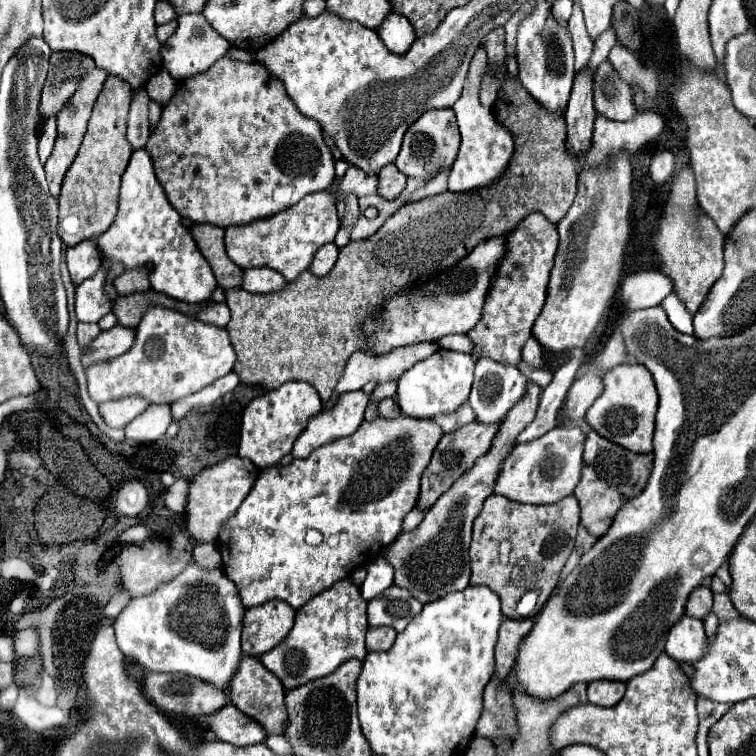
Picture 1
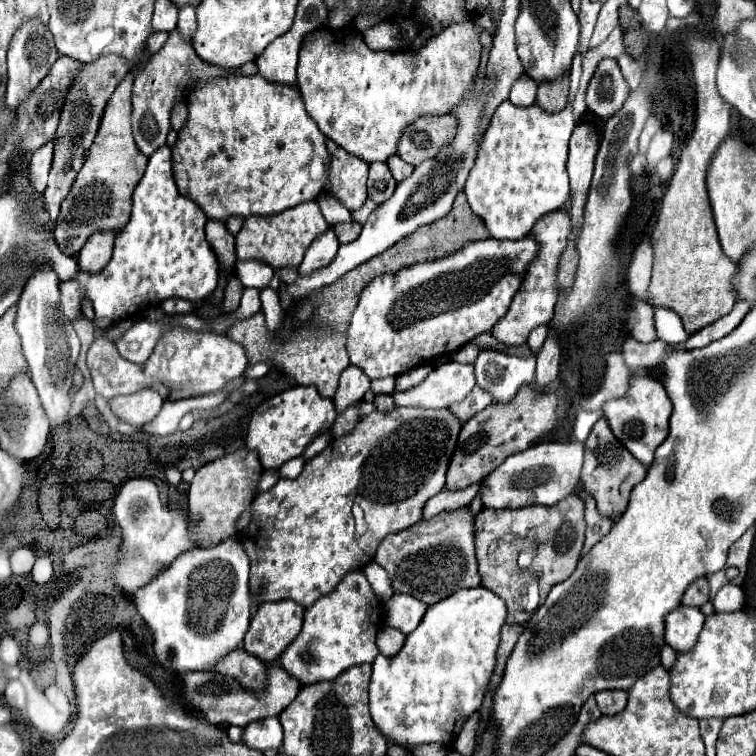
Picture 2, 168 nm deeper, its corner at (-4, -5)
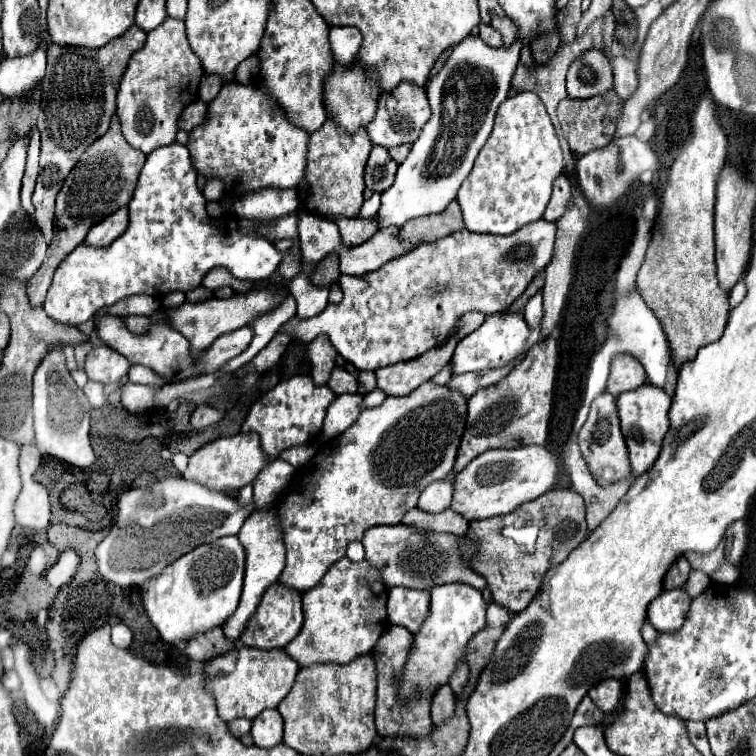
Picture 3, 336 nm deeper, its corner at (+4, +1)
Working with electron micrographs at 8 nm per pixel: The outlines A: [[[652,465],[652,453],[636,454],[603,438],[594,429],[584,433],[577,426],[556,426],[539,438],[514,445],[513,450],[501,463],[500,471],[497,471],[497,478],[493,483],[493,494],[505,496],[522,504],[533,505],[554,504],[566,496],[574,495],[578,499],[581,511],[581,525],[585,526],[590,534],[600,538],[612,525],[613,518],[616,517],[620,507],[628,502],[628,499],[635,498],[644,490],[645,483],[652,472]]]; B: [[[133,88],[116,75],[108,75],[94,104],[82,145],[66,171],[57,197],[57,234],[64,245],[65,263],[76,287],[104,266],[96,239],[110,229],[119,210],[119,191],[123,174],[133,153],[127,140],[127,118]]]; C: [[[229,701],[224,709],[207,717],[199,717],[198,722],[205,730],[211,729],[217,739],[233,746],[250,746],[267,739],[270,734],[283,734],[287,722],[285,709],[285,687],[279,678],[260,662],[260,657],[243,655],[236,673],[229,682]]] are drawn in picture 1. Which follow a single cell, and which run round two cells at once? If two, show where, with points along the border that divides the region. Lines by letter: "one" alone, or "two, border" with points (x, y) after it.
A: two, border (585, 433), (581, 472), (573, 494)
B: two, border (95, 241), (83, 239), (64, 248)
C: two, border (229, 701), (256, 719), (264, 727), (268, 735)

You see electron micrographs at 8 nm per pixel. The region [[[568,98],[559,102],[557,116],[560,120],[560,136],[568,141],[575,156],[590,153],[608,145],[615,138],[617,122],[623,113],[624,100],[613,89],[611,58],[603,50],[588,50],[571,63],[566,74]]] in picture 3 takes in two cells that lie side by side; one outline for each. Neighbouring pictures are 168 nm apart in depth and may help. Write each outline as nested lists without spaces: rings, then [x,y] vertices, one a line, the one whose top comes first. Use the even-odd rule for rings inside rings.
[[[588,50],[571,63],[566,74],[568,98],[589,99],[613,88],[611,58],[603,50]]]
[[[610,89],[602,95],[595,95],[589,99],[576,100],[564,99],[557,106],[557,116],[560,120],[560,136],[568,141],[568,147],[575,156],[590,153],[608,145],[615,138],[617,122],[623,113],[624,100],[616,94],[615,89]]]

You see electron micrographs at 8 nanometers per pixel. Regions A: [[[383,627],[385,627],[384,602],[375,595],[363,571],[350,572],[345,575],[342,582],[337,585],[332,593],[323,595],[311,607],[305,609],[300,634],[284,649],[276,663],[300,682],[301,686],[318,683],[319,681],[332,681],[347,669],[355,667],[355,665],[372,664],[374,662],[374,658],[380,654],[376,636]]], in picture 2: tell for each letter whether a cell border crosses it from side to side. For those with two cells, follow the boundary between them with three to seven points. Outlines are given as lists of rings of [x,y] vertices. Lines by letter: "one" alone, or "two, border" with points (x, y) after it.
A: one

